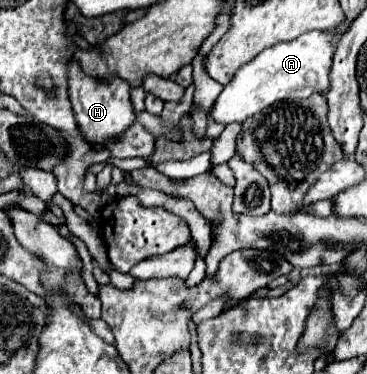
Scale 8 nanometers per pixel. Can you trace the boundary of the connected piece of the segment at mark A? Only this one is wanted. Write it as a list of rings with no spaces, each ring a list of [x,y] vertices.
[[[308,31],[294,41],[278,43],[262,51],[256,59],[246,63],[234,79],[224,87],[212,107],[212,115],[222,125],[232,121],[244,121],[246,117],[270,107],[284,99],[306,99],[312,93],[322,93],[330,87],[328,71],[332,67],[332,55],[336,51],[338,31]]]

